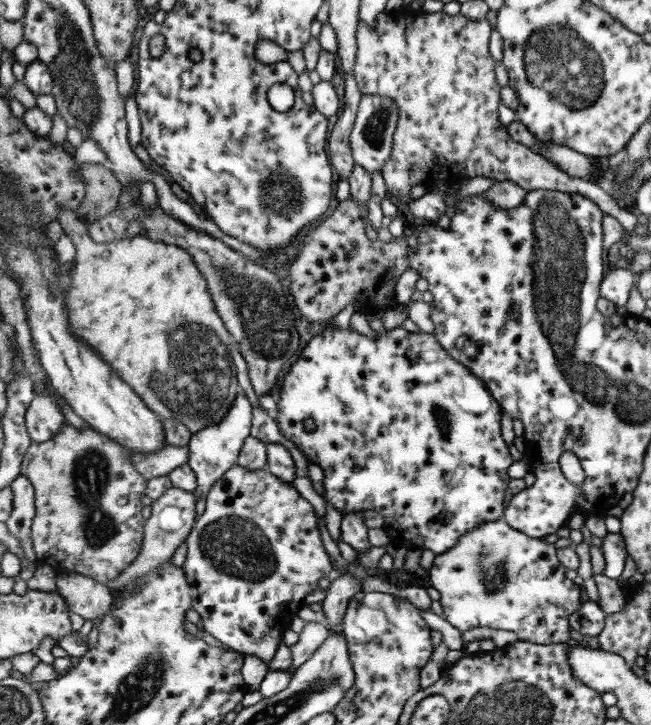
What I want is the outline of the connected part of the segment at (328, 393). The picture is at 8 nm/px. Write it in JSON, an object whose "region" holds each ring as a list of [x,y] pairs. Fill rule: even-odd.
{"region":[[[326,324],[321,333],[313,337],[301,353],[301,358],[293,364],[289,376],[279,387],[276,394],[277,410],[276,421],[280,431],[287,439],[291,439],[305,458],[317,464],[324,473],[322,486],[326,502],[333,504],[344,516],[350,512],[362,512],[362,510],[375,510],[385,516],[384,530],[389,532],[391,528],[397,530],[400,541],[408,546],[418,549],[431,550],[436,555],[443,554],[452,549],[456,542],[461,540],[473,529],[479,529],[486,522],[493,522],[503,518],[507,489],[510,488],[509,467],[514,460],[509,452],[509,446],[505,444],[501,436],[501,403],[491,394],[488,386],[479,379],[468,367],[453,358],[449,351],[441,346],[434,334],[415,333],[403,329],[401,326],[385,331],[375,340],[365,334],[359,334],[350,327],[339,330],[337,324]],[[313,418],[315,428],[307,430],[305,420]]]}

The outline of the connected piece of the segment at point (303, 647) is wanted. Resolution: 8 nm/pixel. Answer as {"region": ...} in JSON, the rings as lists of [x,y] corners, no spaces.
{"region":[[[306,623],[300,632],[299,642],[290,646],[293,653],[293,664],[288,670],[293,673],[302,664],[305,664],[331,635],[332,631],[321,623]]]}

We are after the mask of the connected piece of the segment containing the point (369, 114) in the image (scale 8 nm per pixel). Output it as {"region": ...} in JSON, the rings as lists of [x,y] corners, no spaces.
{"region":[[[362,95],[359,112],[350,136],[351,150],[357,163],[361,163],[371,172],[381,172],[391,158],[394,134],[400,119],[395,99],[387,95]]]}

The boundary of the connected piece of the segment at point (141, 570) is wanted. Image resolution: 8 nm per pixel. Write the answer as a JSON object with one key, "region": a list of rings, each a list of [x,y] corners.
{"region":[[[177,487],[170,488],[157,500],[151,504],[152,510],[150,517],[145,523],[144,545],[142,546],[140,556],[129,566],[120,577],[110,580],[107,588],[112,591],[118,591],[125,588],[127,584],[135,582],[138,578],[143,578],[144,574],[154,571],[159,565],[169,561],[171,556],[175,554],[175,550],[185,543],[189,534],[193,530],[197,520],[197,498],[194,492],[189,492]]]}

